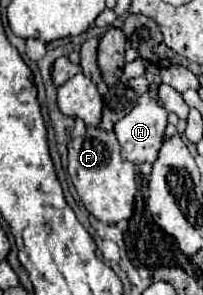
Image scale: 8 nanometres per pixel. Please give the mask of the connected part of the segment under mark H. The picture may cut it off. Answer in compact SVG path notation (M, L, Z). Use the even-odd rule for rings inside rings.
M150 84L148 92L144 92L134 108L114 124L114 134L122 146L122 158L132 164L144 164L144 162L154 162L158 158L158 150L164 142L164 130L168 124L168 112L158 98L158 84Z

